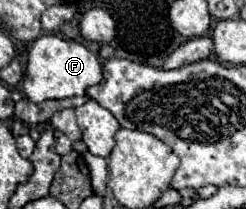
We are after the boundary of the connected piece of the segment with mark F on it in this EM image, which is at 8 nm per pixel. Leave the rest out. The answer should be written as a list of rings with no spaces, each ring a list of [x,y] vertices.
[[[42,34],[28,52],[22,88],[28,100],[44,102],[44,100],[62,100],[70,96],[84,96],[86,88],[100,84],[100,80],[102,80],[102,66],[94,52],[90,52],[86,46],[74,40],[66,40],[54,34]]]

